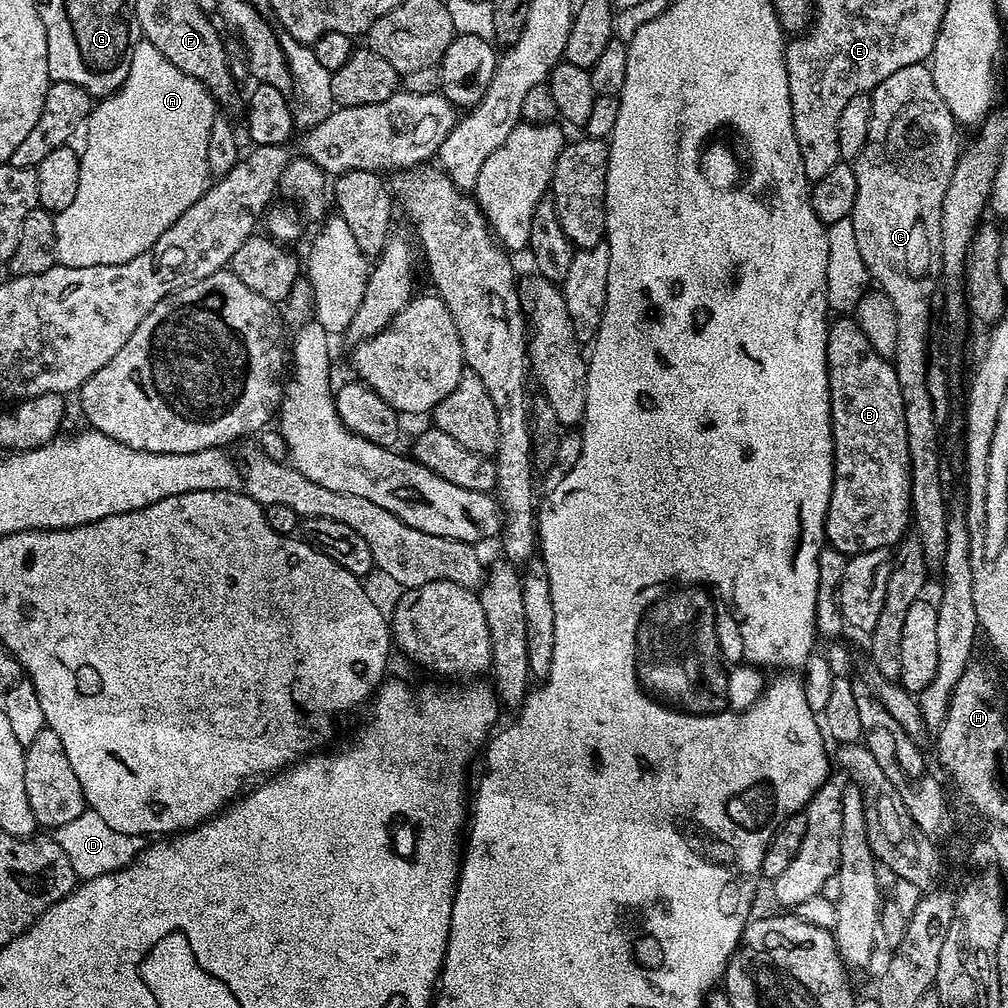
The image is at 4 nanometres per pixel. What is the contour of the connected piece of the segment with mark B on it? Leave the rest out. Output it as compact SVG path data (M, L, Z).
M836 318L829 323L826 362L832 411L832 489L824 515L827 547L845 557L879 548L891 549L904 539L912 519L911 460L907 450L906 410L902 406L898 374L891 359L870 346L870 338L866 338L860 325L852 318Z

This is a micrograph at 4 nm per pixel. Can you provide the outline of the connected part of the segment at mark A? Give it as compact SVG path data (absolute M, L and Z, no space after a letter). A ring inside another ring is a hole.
M150 41L137 42L126 82L119 92L103 97L86 121L88 137L80 152L78 195L66 210L55 213L57 261L66 268L124 264L156 245L209 187L206 146L216 111L204 85L178 70Z

